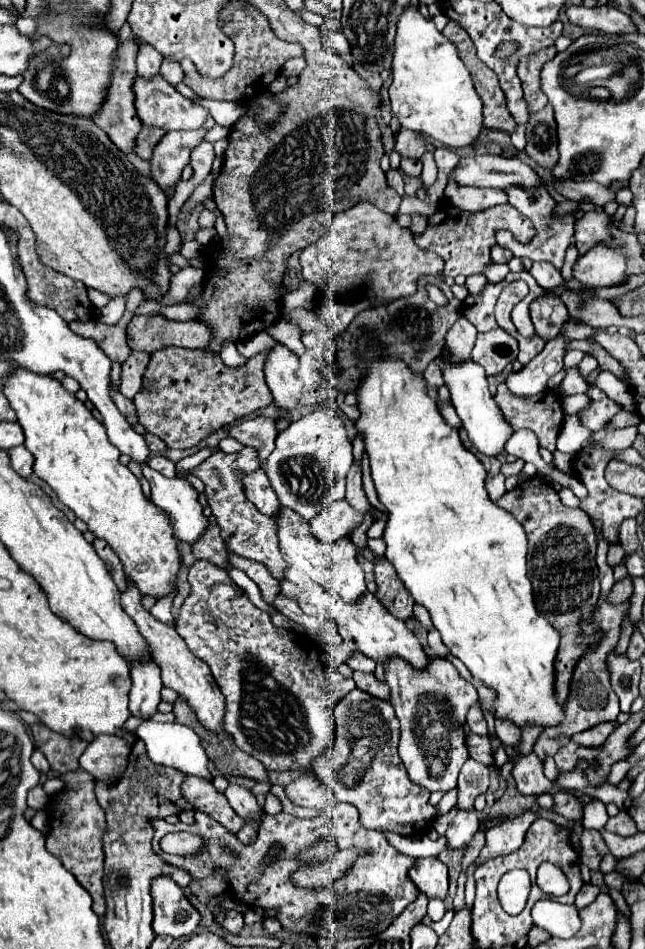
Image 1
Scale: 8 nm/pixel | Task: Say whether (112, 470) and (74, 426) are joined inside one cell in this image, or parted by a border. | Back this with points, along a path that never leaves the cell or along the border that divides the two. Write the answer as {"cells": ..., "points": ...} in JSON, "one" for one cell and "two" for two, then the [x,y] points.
{"cells":"one","points":[[84,456]]}

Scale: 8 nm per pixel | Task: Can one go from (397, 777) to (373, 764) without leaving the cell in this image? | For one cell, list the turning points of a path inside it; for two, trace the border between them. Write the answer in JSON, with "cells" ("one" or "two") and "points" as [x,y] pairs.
{"cells":"one","points":[[385,773]]}

